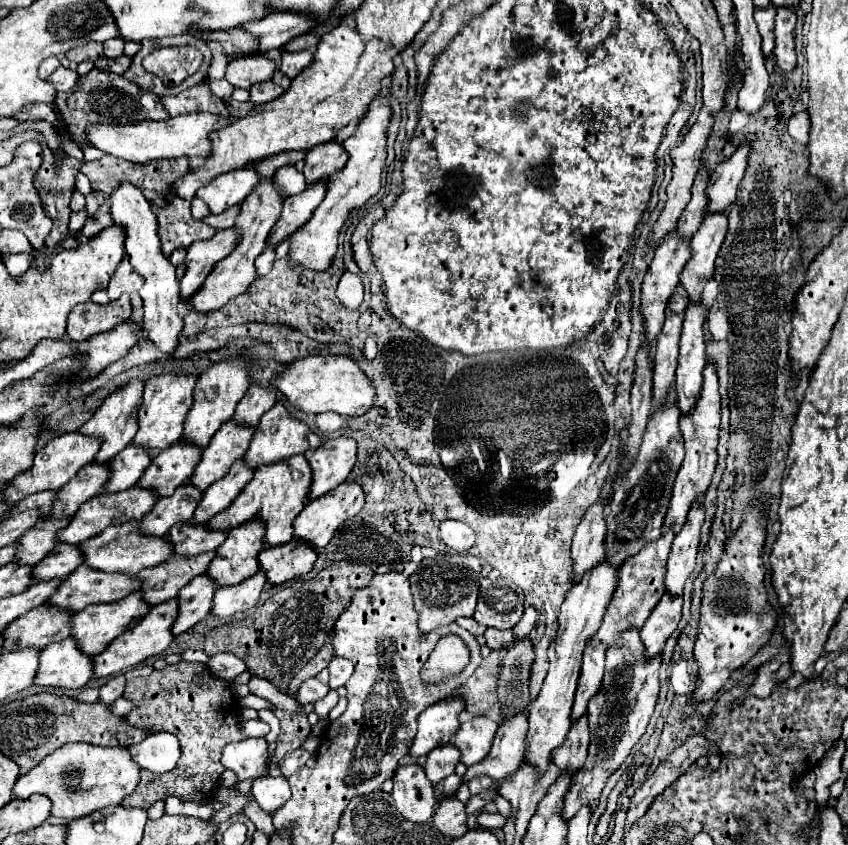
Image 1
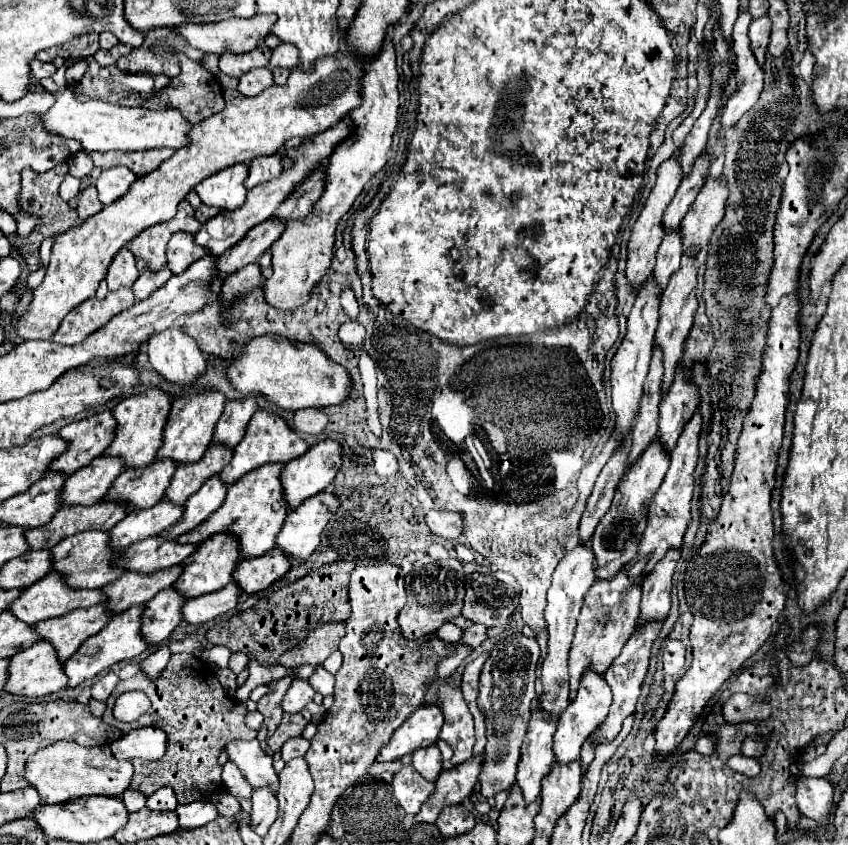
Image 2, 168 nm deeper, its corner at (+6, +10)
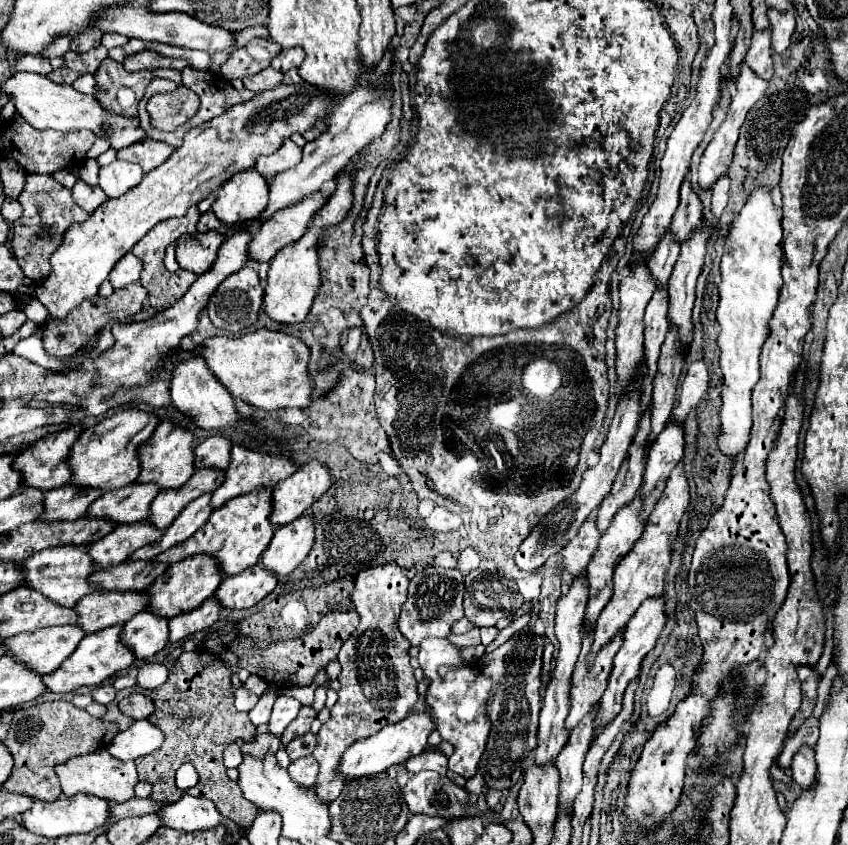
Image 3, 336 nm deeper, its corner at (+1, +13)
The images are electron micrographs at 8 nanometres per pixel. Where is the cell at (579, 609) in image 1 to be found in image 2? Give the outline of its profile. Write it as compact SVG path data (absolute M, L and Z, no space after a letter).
M534 709L522 743L522 757L520 757L518 775L516 775L516 783L520 785L526 803L532 803L538 799L540 783L544 775L550 771L550 765L554 761L554 751L552 751L554 729L556 729L556 723L546 721L546 717L542 717L538 709Z

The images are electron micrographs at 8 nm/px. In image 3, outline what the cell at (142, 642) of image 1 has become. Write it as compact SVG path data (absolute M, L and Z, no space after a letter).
M113 626L111 630L101 630L99 634L89 634L85 636L75 652L65 658L65 662L51 674L43 676L43 684L47 686L49 692L73 692L81 686L99 686L103 680L111 678L113 674L127 670L133 666L135 656L131 656L131 650L119 642L119 630L121 626Z

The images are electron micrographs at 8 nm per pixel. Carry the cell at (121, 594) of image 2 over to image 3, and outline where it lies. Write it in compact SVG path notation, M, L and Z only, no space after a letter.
M91 592L81 598L75 606L77 626L85 634L93 634L97 630L109 626L123 626L131 616L141 612L147 604L147 596L143 592Z

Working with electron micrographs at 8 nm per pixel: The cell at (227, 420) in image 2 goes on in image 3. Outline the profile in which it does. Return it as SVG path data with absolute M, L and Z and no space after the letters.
M211 436L195 446L195 468L225 470L229 464L231 442L223 436Z

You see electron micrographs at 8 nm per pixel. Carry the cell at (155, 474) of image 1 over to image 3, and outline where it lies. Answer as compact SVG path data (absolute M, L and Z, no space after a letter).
M131 484L119 490L103 492L103 496L89 506L87 516L107 518L115 524L141 522L149 516L149 504L157 494L159 486L155 484Z

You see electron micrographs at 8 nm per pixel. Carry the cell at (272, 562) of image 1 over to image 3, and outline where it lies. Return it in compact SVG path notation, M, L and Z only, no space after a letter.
M259 564L251 570L243 570L243 574L237 574L235 578L223 578L213 598L229 610L253 608L257 602L273 592L275 584L275 574L267 574L267 570L263 570L263 566Z

